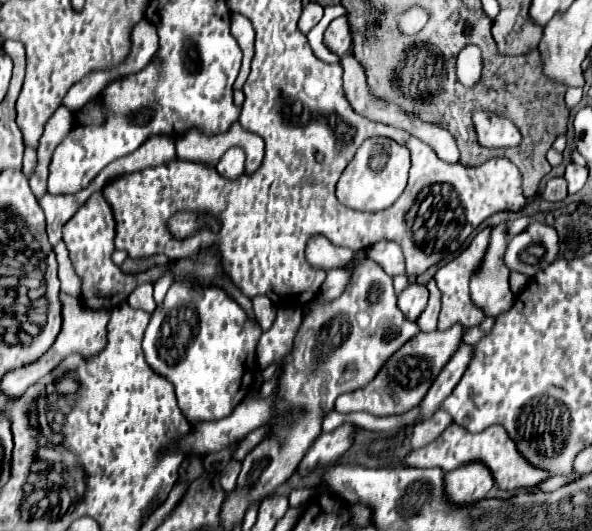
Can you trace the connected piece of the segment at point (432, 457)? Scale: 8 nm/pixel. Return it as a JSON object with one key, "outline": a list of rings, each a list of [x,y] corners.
{"outline":[[[451,424],[443,436],[439,436],[439,440],[435,440],[433,444],[413,450],[405,462],[409,466],[415,468],[441,468],[445,474],[453,472],[465,464],[473,464],[473,462],[481,462],[485,464],[489,470],[493,470],[493,480],[501,490],[515,490],[515,488],[535,488],[541,482],[545,482],[551,472],[543,470],[543,468],[535,468],[533,464],[529,464],[517,450],[517,446],[513,444],[513,440],[509,438],[507,432],[503,432],[501,426],[489,426],[487,430],[479,432],[479,434],[471,434],[469,430]]]}

